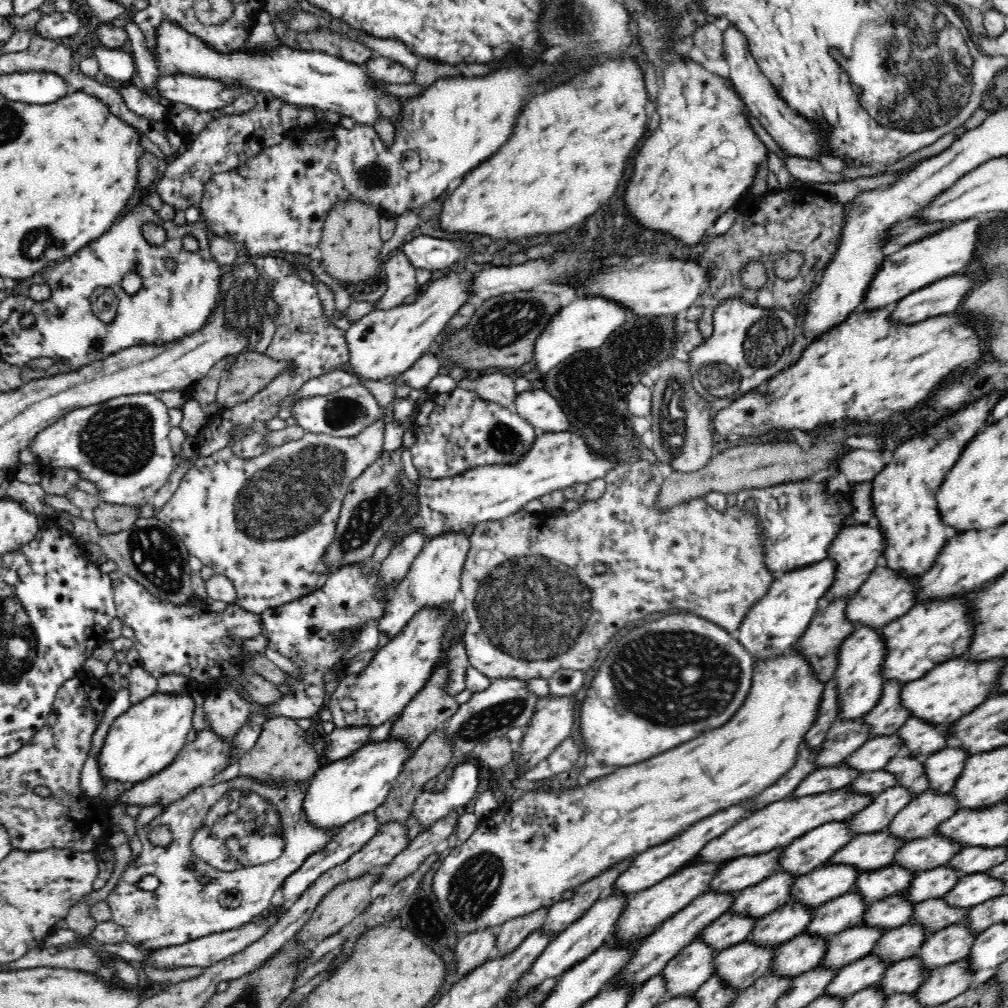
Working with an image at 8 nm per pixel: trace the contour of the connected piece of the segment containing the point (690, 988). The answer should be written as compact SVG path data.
M702 939L693 940L678 952L662 972L668 997L688 996L696 992L714 974L719 952Z

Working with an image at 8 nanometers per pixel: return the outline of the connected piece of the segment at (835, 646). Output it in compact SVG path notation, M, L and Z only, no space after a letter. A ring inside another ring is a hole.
M844 595L833 598L828 604L821 605L813 616L812 622L794 646L804 653L806 661L810 661L812 669L816 671L816 677L824 684L834 677L836 668L840 666L840 646L859 627L858 623L848 620L848 615L846 615L846 606L851 598L852 595Z

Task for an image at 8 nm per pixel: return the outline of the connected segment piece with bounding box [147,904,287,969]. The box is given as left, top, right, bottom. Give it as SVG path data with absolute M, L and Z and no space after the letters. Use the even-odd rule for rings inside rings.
M283 904L271 907L268 911L262 913L258 918L244 923L235 929L222 931L219 933L212 933L205 937L200 937L183 945L170 946L168 948L158 949L150 951L149 955L151 959L148 961L148 965L153 967L198 967L205 969L206 967L213 966L214 964L225 960L225 958L234 956L242 952L245 948L248 948L251 944L254 944L260 940L260 938L268 934L268 930L284 916L286 908Z

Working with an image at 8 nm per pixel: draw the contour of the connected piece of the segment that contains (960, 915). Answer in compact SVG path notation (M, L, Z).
M944 897L929 898L917 904L912 920L922 923L928 927L928 932L933 933L949 924L964 923L968 910L948 903Z

